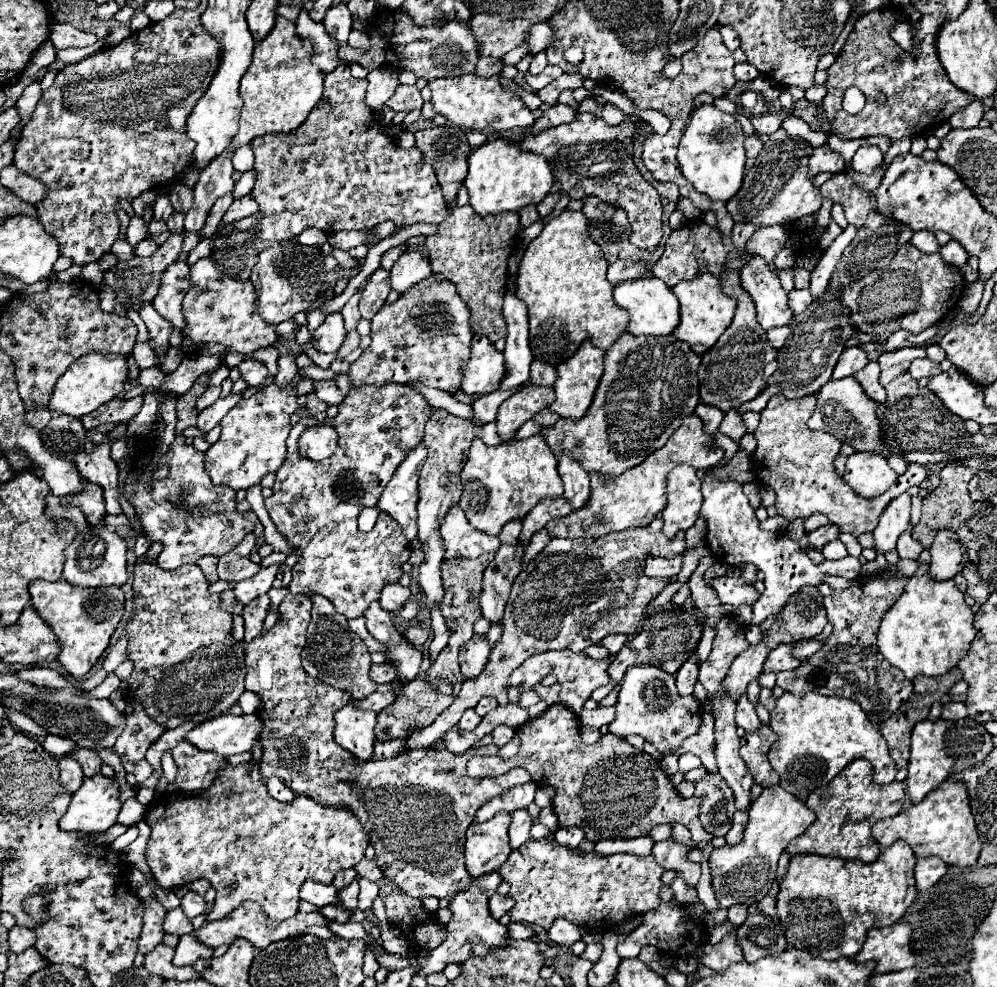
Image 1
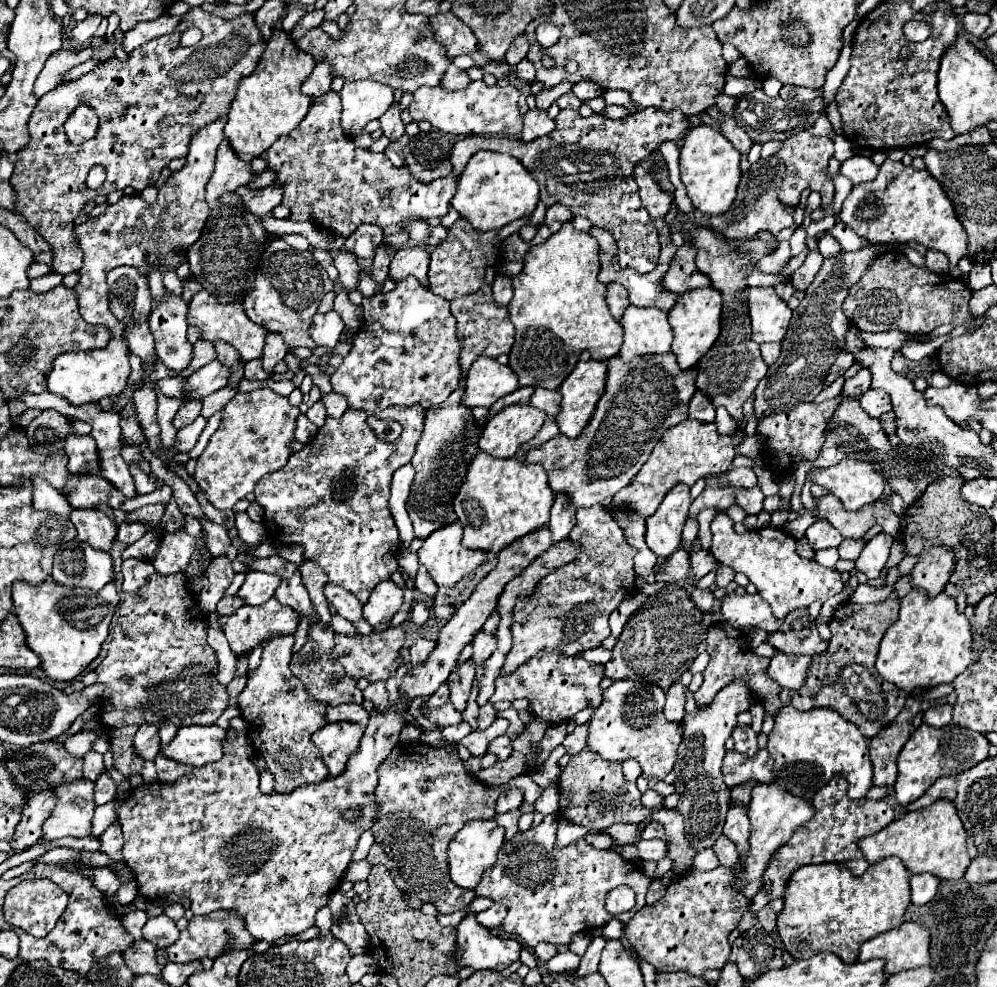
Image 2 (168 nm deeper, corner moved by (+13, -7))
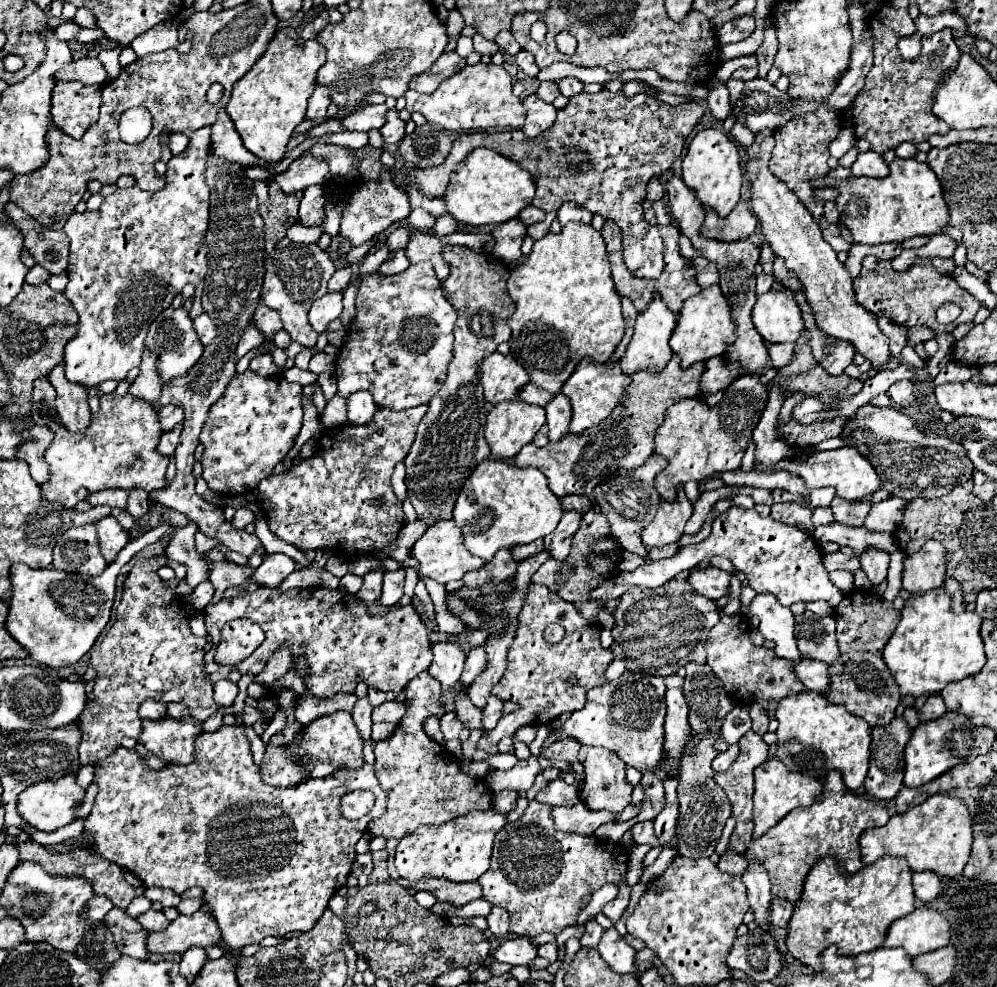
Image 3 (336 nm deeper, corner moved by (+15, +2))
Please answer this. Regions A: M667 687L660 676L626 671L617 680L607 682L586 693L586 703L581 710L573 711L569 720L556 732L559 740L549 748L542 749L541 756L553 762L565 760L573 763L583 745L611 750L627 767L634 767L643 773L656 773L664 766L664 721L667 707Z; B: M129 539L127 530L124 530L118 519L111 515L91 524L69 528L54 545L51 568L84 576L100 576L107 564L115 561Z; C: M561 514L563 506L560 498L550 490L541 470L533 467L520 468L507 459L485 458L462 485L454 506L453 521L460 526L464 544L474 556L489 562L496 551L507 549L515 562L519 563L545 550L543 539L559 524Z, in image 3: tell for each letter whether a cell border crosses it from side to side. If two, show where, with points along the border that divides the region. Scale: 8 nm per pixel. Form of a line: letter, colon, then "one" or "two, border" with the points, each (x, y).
A: two, border (559, 739), (571, 736), (583, 744)
B: two, border (93, 523), (92, 525), (96, 530), (99, 552), (107, 563)
C: two, border (542, 539), (535, 539), (528, 543), (515, 543), (507, 549)

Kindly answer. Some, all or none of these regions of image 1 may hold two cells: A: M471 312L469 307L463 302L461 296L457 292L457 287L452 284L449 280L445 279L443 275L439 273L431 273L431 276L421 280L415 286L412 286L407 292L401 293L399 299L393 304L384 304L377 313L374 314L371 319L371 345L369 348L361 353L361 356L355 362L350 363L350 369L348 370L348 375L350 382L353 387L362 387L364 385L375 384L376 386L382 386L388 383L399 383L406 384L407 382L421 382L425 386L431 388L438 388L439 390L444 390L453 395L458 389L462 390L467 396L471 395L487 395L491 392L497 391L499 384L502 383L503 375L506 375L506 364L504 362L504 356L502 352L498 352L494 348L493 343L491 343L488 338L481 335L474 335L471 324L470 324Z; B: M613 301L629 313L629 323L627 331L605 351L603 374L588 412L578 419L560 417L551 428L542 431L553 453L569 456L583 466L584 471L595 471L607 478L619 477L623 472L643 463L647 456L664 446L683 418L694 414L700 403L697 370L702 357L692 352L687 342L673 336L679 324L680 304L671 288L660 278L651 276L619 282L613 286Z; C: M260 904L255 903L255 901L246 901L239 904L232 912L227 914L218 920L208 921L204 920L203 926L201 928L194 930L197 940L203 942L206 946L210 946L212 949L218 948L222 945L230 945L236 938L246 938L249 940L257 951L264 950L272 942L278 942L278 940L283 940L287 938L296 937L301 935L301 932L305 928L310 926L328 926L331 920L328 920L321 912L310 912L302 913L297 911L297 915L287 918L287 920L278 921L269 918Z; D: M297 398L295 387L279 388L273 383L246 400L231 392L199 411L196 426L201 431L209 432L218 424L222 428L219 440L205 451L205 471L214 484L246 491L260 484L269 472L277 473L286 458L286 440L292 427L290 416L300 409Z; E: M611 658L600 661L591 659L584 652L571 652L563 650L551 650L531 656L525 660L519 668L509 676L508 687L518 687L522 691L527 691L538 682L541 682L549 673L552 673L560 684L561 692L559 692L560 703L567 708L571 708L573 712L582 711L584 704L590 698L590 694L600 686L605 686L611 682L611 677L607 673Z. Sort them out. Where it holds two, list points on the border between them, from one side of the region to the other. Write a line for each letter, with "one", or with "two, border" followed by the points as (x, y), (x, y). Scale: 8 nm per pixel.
A: two, border (473, 334), (469, 342), (469, 354), (460, 369), (460, 388)
B: two, border (627, 331), (634, 335), (671, 333)
C: one
D: two, border (242, 399), (222, 418), (220, 423)
E: one

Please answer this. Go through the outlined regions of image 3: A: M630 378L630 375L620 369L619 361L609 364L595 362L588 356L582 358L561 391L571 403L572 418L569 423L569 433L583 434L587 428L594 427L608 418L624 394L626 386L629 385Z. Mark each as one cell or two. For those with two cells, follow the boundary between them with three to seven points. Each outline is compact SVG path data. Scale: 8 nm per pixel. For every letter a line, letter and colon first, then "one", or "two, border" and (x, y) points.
A: one

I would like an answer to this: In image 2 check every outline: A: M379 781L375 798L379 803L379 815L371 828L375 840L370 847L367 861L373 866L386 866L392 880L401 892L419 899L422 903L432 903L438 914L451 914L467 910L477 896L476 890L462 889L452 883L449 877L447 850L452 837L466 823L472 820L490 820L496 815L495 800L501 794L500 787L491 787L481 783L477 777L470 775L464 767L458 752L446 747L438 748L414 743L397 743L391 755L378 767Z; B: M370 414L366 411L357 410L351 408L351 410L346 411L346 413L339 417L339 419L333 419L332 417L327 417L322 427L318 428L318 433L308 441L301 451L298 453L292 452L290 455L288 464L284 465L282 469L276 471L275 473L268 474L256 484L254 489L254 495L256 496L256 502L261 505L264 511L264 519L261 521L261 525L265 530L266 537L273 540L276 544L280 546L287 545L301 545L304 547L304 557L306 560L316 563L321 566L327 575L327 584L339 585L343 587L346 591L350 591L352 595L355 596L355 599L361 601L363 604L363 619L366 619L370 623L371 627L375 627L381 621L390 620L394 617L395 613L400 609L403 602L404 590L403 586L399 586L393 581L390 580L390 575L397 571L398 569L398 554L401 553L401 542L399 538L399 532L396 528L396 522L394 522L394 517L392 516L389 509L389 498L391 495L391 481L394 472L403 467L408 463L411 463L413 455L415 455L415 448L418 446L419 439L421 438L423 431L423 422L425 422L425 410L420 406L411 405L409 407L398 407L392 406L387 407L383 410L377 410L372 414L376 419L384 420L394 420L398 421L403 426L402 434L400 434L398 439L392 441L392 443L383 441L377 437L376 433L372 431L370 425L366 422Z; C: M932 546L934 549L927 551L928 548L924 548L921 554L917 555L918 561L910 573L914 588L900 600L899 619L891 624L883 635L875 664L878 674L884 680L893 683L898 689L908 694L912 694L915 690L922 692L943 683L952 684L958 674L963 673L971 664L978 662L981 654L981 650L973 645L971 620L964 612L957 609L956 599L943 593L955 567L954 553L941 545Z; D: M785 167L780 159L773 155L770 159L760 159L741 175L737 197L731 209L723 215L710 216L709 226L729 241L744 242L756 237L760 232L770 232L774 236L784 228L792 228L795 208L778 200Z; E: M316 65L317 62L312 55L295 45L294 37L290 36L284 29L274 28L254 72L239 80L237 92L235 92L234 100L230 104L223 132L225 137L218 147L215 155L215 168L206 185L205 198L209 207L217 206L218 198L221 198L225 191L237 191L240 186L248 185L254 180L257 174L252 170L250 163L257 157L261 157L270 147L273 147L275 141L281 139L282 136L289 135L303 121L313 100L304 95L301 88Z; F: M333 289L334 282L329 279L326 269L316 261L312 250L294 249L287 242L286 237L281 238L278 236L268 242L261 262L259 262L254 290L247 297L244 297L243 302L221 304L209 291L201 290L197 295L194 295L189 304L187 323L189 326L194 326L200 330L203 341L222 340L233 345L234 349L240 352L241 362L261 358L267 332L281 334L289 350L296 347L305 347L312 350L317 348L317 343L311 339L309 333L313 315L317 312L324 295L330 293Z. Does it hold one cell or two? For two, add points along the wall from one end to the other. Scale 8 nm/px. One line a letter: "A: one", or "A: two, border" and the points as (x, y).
A: one
B: two, border (389, 580), (382, 580), (371, 591), (367, 601), (363, 604)
C: two, border (912, 588), (921, 589), (929, 596), (942, 593)
D: one
E: two, border (225, 135), (231, 149), (243, 161), (249, 164)
F: two, border (243, 302), (242, 308), (245, 314), (267, 331)

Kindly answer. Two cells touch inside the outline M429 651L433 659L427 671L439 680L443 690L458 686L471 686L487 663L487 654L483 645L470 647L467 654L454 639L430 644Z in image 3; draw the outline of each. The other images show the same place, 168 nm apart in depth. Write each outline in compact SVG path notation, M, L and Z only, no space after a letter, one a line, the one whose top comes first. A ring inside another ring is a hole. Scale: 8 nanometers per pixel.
M447 639L445 642L430 644L429 651L433 656L427 669L430 675L439 680L443 690L458 688L465 664L462 646L454 639Z
M476 645L470 647L468 653L465 654L465 664L459 680L459 686L471 686L477 676L484 671L486 663L487 654L484 646Z

